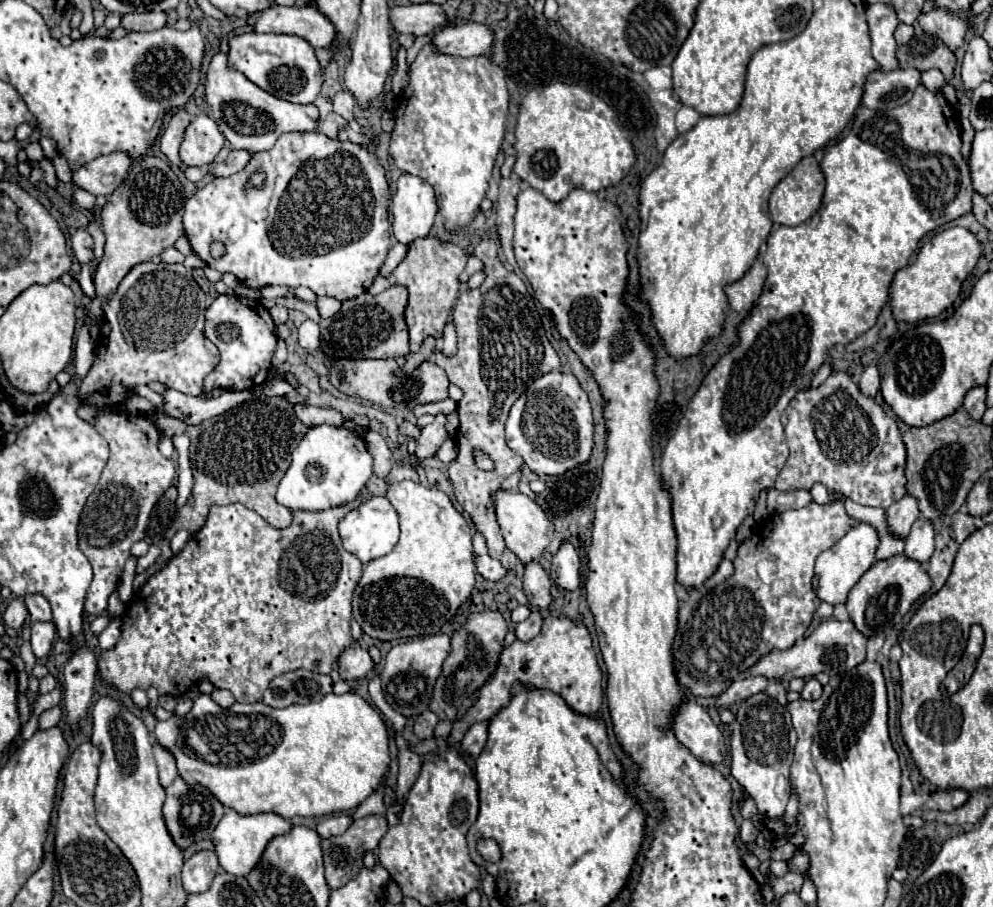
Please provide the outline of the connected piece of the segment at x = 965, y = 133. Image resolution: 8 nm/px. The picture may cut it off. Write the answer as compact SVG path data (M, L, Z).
M961 119L961 141L963 141L963 147L961 147L961 153L963 153L963 157L967 159L969 157L969 153L971 153L971 141L973 141L973 137L975 137L975 129L971 127L971 123L969 123L969 119Z

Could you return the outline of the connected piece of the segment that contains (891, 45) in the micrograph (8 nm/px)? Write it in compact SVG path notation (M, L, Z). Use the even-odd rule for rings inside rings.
M883 3L867 5L865 9L869 35L871 35L871 55L877 61L881 71L893 71L897 69L899 61L895 57L897 45L893 39L893 31L899 25L897 13Z

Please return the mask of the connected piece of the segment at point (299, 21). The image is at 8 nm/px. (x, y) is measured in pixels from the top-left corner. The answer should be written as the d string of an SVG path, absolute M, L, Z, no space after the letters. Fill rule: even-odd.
M273 5L257 13L253 31L299 35L307 39L313 47L323 47L323 49L329 49L335 39L333 25L321 11L317 11L315 5L305 5L305 7Z

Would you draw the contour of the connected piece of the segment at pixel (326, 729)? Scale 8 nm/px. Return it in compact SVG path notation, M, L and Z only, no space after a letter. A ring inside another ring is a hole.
M329 693L329 695L325 695L325 699L321 699L321 701L317 701L317 703L293 705L293 707L285 707L285 709L273 709L273 707L269 707L269 705L265 705L265 703L235 703L235 705L229 707L229 709L221 709L221 707L219 707L217 703L213 703L213 699L209 697L209 707L207 707L209 717L217 717L217 719L225 725L223 729L231 729L231 731L223 731L223 733L227 733L227 739L221 739L219 745L217 745L217 749L215 749L215 745L213 745L211 753L205 755L205 757L201 757L195 749L191 749L191 747L185 743L185 737L187 737L185 733L187 733L189 721L193 721L195 717L199 717L199 711L201 711L201 717L207 715L205 709L201 707L201 701L203 701L203 699L205 699L205 697L201 697L201 699L195 703L195 709L193 709L185 719L183 719L183 717L179 719L177 715L173 715L173 717L169 717L167 721L157 721L157 723L155 723L153 737L155 737L155 741L157 741L161 747L165 747L165 749L175 757L179 777L185 779L185 783L197 783L197 785L209 789L209 791L223 803L223 807L231 807L231 809L235 809L239 815L277 813L277 815L281 815L281 817L285 817L285 819L291 819L291 817L323 817L323 815L343 813L343 811L347 813L347 811L353 811L357 805L361 805L361 803L377 789L381 777L383 777L383 775L387 773L387 769L389 769L389 761L391 761L391 759L389 759L389 739L387 739L385 723L381 721L379 713L377 713L365 699L361 699L357 693L345 693L345 695Z

